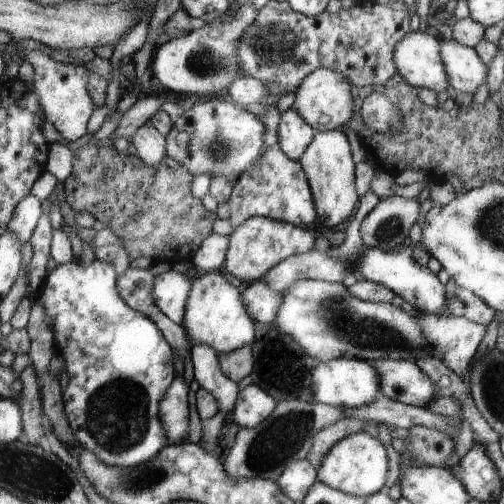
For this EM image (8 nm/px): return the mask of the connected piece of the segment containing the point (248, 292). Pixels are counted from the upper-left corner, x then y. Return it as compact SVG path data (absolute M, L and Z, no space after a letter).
M260 281L244 287L243 298L250 316L256 322L270 324L282 304L283 293L273 291Z

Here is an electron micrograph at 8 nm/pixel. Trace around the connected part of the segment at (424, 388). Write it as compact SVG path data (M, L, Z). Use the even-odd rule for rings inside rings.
M380 359L372 363L372 366L379 372L379 392L386 398L425 408L438 395L432 381L416 362Z

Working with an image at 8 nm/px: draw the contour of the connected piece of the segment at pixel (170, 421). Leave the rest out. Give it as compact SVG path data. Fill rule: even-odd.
M176 376L171 382L166 396L160 402L160 420L166 428L167 437L170 444L176 443L176 440L185 440L190 432L188 424L188 387L182 376Z

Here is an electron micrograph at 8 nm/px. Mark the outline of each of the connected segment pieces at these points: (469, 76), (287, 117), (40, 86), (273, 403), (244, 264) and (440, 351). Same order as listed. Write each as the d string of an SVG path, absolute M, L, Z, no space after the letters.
M440 38L440 58L447 74L448 84L458 92L474 94L485 83L489 70L478 53L454 39Z
M287 109L277 126L280 148L289 159L298 160L317 132L294 109Z
M27 51L25 60L30 62L35 70L32 83L39 98L36 104L41 108L42 114L47 114L47 121L70 145L78 144L87 136L86 125L96 108L87 86L89 71L82 63L62 63L41 51Z
M251 384L239 390L238 400L230 416L236 429L250 428L266 421L277 406L278 402L274 397L262 388Z
M252 217L243 222L233 230L229 238L230 248L223 265L242 285L258 281L268 270L278 265L279 261L315 248L314 236L306 228L296 228L292 223L284 224L264 217Z
M419 313L416 318L418 318L419 325L422 327L427 344L431 346L431 354L440 357L444 364L462 379L465 372L469 370L472 358L477 353L479 344L484 338L485 325L450 314L440 316Z

